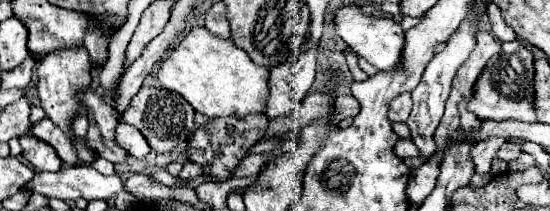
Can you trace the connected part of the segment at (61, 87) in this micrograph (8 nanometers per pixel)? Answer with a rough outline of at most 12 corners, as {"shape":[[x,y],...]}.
{"shape":[[85,48],[39,58],[39,98],[45,114],[73,140],[81,160],[95,152],[71,134],[81,108],[77,90],[91,82]]}

